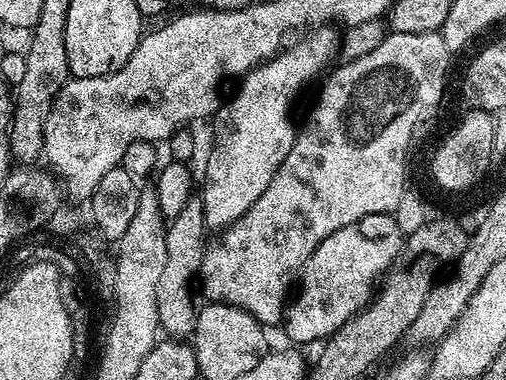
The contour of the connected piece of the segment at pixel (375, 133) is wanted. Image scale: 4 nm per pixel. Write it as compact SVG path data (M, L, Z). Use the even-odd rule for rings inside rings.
M430 31L429 33L384 34L381 45L377 45L377 49L365 53L365 57L340 62L340 67L337 68L338 66L336 66L322 80L322 83L324 82L323 88L320 89L319 96L315 99L315 108L308 113L307 120L301 123L301 126L296 130L293 145L285 157L285 161L281 161L277 173L273 173L273 181L269 181L265 193L261 193L261 197L257 197L257 201L253 201L253 205L249 205L247 212L222 232L223 240L220 243L212 242L208 246L203 258L201 272L201 283L203 279L203 291L207 294L206 298L213 303L228 303L237 309L245 309L245 313L253 316L258 323L264 325L282 324L289 296L300 278L303 266L309 261L309 257L313 257L317 245L321 245L321 241L325 241L325 237L329 237L329 233L337 233L337 229L345 229L345 225L353 225L353 221L361 221L361 217L389 215L398 212L398 202L404 188L409 183L407 181L407 146L411 143L411 134L414 133L419 118L426 111L433 110L442 101L443 86L447 83L447 66L450 65L451 59L453 59L453 52L445 45L442 34L437 31Z

